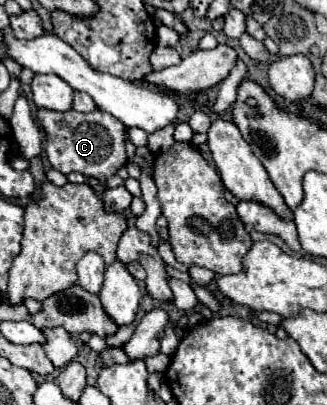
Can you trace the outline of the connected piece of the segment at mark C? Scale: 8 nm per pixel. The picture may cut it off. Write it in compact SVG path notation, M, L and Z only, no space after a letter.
M39 109L37 119L47 135L47 159L53 169L61 173L83 173L99 179L105 183L111 175L117 173L119 167L123 167L129 159L125 153L125 125L121 125L113 115L107 115L105 111L89 111L89 113L79 113L79 111L51 111L51 109Z

